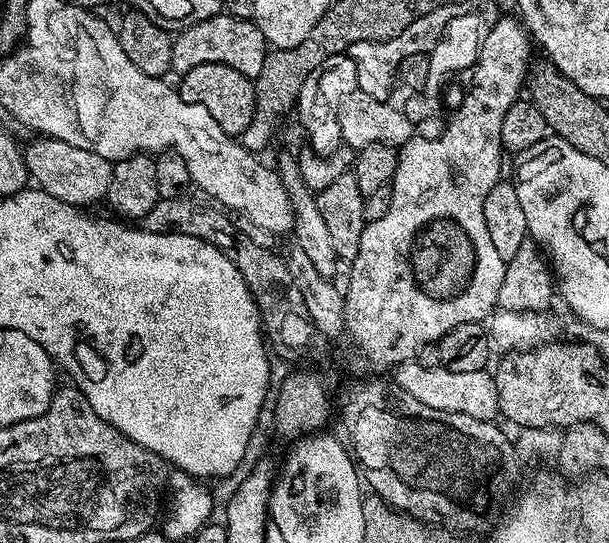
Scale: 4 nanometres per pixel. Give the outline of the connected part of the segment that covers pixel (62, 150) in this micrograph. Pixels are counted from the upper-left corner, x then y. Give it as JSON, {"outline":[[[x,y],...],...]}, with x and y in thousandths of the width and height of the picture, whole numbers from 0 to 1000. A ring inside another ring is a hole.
{"outline":[[[74,250],[61,256],[39,276],[43,295],[43,319],[59,333],[61,348],[79,354],[99,368],[130,383],[148,383],[153,372],[167,372],[184,339],[184,317],[187,300],[171,287],[164,287],[149,276],[113,269],[110,262],[100,262],[90,254]]]}

